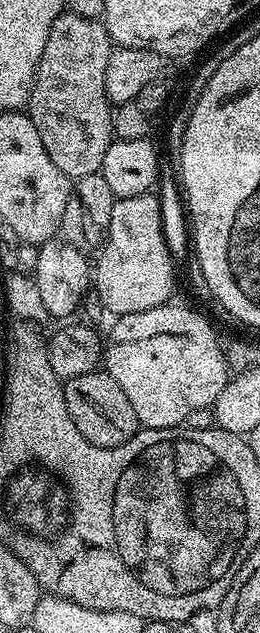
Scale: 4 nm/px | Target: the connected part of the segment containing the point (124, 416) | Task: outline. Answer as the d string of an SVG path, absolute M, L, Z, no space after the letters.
M95 369L81 374L80 377L65 380L63 387L68 413L71 414L76 429L80 429L80 433L84 433L84 437L92 441L92 445L97 447L124 445L124 441L128 441L140 430L132 401L104 369Z

